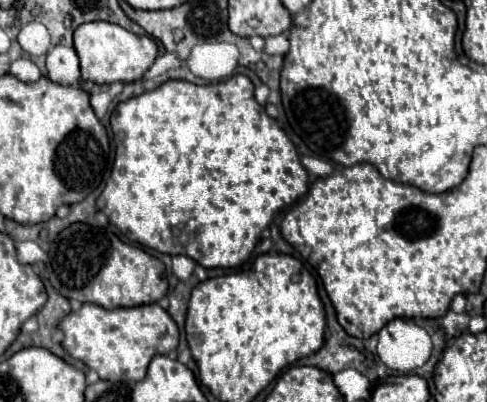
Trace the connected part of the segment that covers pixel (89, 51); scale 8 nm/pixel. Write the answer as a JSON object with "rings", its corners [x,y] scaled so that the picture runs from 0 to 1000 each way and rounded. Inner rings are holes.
{"rings":[[[191,52],[154,72],[154,127],[166,152],[166,192],[199,211],[211,206],[273,206],[285,201],[326,137],[326,117],[310,92],[285,92],[236,57]]]}

